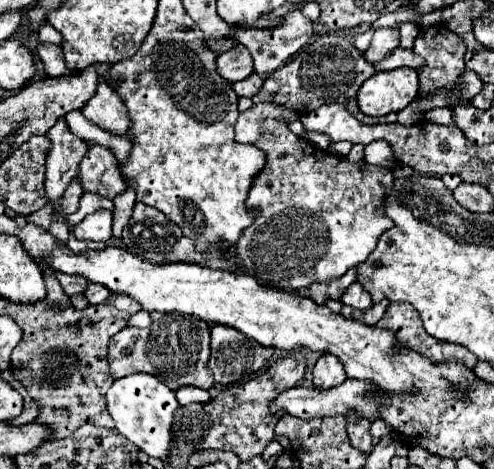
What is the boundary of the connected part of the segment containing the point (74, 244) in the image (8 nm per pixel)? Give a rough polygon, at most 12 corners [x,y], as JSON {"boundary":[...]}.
{"boundary":[[70,232],[66,246],[72,252],[82,252],[82,248],[102,248],[102,242],[76,240]]}

